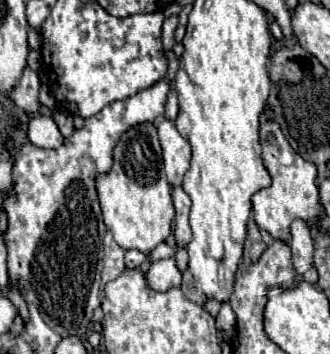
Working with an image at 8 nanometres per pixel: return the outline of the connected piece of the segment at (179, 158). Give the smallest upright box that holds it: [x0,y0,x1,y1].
[157,120,191,186]

